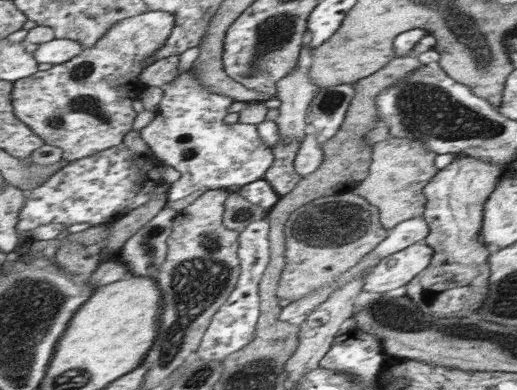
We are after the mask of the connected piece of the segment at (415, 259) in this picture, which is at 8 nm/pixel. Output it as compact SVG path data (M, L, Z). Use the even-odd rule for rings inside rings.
M415 242L382 257L365 277L363 291L385 293L405 287L431 264L432 250L427 244Z

